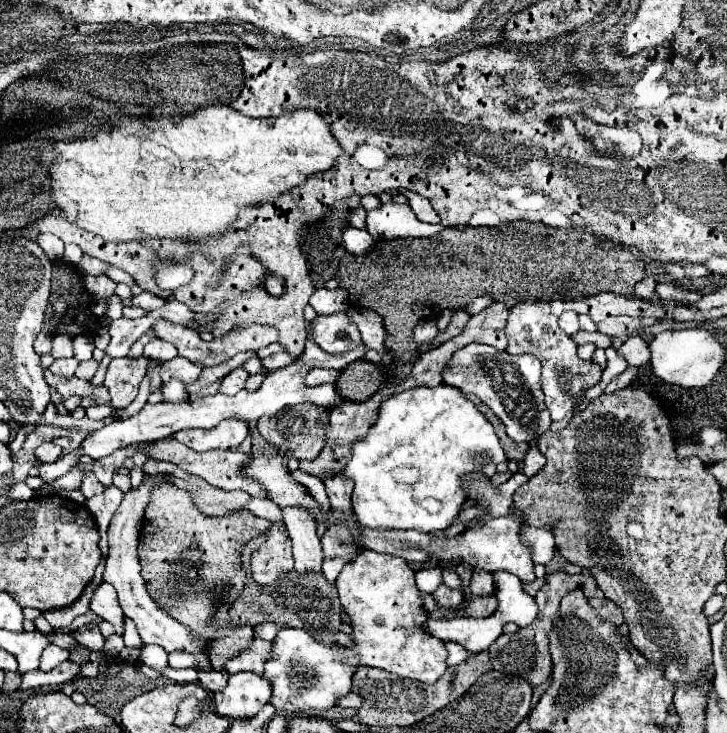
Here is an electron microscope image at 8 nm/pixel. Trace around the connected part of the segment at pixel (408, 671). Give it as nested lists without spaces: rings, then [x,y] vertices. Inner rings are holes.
[[[363,551],[355,561],[343,567],[335,585],[337,585],[339,601],[345,613],[351,617],[351,625],[355,631],[353,639],[357,645],[355,647],[325,647],[313,637],[309,637],[303,629],[281,629],[277,637],[273,639],[273,645],[275,645],[273,655],[271,655],[271,661],[265,663],[265,673],[263,673],[263,677],[271,681],[273,695],[269,703],[275,707],[277,715],[289,715],[293,711],[315,713],[315,711],[325,711],[333,707],[337,697],[351,691],[351,677],[359,665],[379,667],[399,677],[409,677],[409,679],[423,681],[423,683],[435,683],[447,669],[445,665],[447,651],[443,647],[443,641],[425,633],[421,627],[427,619],[427,613],[423,609],[423,601],[415,585],[415,571],[405,563],[405,559],[397,555],[389,555],[389,553]]]

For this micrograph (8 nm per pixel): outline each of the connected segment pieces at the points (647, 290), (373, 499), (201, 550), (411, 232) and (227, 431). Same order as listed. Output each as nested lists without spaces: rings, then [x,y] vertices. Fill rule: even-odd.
[[[645,277],[645,279],[641,279],[635,287],[633,287],[633,297],[637,297],[637,299],[649,299],[649,301],[659,301],[657,297],[655,297],[655,279],[653,277]]]
[[[439,385],[433,389],[417,387],[389,397],[381,403],[379,419],[371,427],[369,435],[353,443],[353,457],[345,467],[345,475],[355,483],[353,511],[361,527],[369,529],[413,529],[431,533],[447,529],[459,515],[461,503],[467,499],[459,485],[459,477],[471,471],[481,471],[489,477],[495,475],[495,467],[505,459],[503,447],[493,431],[493,425],[477,411],[477,407],[465,399],[465,395],[451,387]]]
[[[159,483],[151,491],[151,503],[145,509],[143,529],[139,537],[139,561],[141,575],[145,579],[155,577],[191,577],[203,579],[209,585],[231,585],[227,599],[233,601],[245,585],[245,573],[241,567],[241,547],[255,535],[265,533],[267,519],[259,519],[253,513],[235,511],[225,517],[205,517],[191,501],[189,493],[171,485]]]
[[[385,203],[379,209],[367,213],[367,231],[373,239],[397,239],[397,237],[433,237],[445,227],[441,223],[431,225],[415,217],[409,205]]]
[[[227,419],[211,429],[187,429],[175,433],[175,439],[193,451],[211,449],[235,449],[243,443],[249,433],[249,423],[245,419]]]

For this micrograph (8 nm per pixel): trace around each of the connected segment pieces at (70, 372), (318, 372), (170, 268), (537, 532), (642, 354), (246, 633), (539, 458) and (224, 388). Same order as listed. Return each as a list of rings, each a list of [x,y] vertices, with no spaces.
[[[55,359],[55,363],[49,367],[49,371],[51,371],[55,377],[71,379],[71,377],[75,375],[77,365],[79,365],[77,359]]]
[[[311,369],[305,377],[305,383],[309,387],[313,385],[323,385],[324,383],[334,384],[339,376],[339,371],[334,369]]]
[[[169,263],[157,265],[157,273],[155,273],[157,285],[161,289],[177,289],[185,285],[191,277],[193,277],[193,271],[187,265],[169,265]]]
[[[523,523],[521,529],[521,543],[529,547],[533,563],[549,563],[557,551],[557,545],[553,541],[553,525],[545,527],[531,527],[529,523]]]
[[[631,335],[619,349],[617,353],[621,357],[625,357],[625,361],[633,367],[641,367],[649,361],[649,345],[639,337],[639,335]]]
[[[250,625],[233,629],[225,635],[215,635],[209,641],[209,657],[213,663],[213,669],[223,671],[225,663],[233,657],[237,657],[241,651],[245,651],[253,643],[254,631]]]
[[[531,447],[523,459],[523,473],[527,477],[533,477],[539,469],[543,469],[543,465],[545,465],[545,455],[537,447]]]
[[[241,367],[241,369],[235,369],[231,371],[223,381],[221,381],[221,393],[225,395],[235,395],[239,393],[243,387],[245,387],[245,379],[249,377],[249,373]]]

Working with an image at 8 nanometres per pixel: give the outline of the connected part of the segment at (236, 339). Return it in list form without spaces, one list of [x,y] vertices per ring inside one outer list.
[[[157,321],[153,327],[155,327],[159,339],[173,343],[181,357],[185,357],[185,359],[189,359],[193,363],[201,363],[203,369],[205,367],[213,367],[213,365],[223,363],[223,361],[229,361],[237,353],[263,349],[263,347],[267,347],[271,343],[277,343],[277,339],[279,339],[279,331],[275,327],[271,327],[271,325],[249,325],[249,327],[243,327],[243,329],[233,329],[229,335],[215,337],[213,341],[203,341],[197,331],[193,331],[193,329],[185,327],[185,325],[171,323],[171,321]]]

